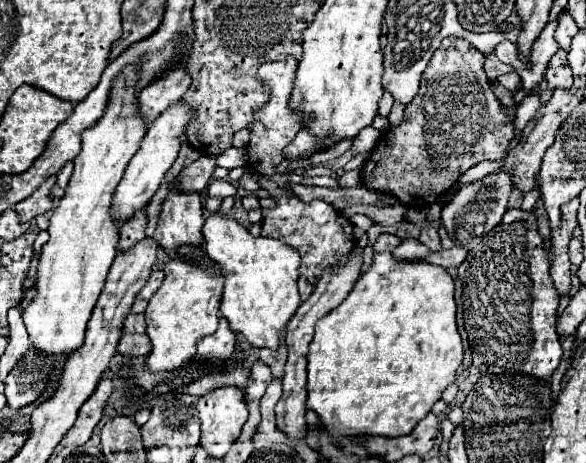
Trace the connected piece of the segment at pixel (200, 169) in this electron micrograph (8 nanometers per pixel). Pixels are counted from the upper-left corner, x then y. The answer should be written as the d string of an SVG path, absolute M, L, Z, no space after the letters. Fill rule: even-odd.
M201 156L199 160L195 160L193 164L189 164L181 170L181 174L175 180L175 188L181 190L181 192L201 194L207 188L215 166L217 164L215 164L213 156Z

